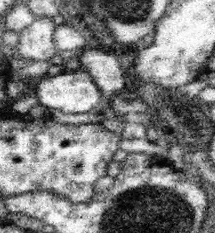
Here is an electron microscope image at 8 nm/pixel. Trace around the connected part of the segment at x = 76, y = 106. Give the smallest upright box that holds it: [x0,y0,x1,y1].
[36,68,107,114]

